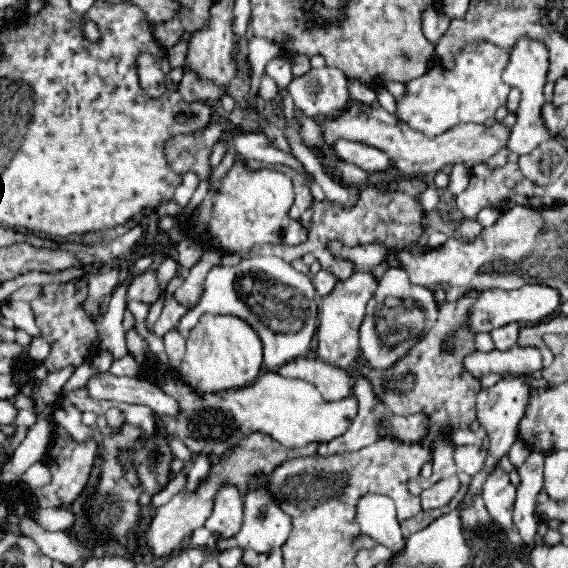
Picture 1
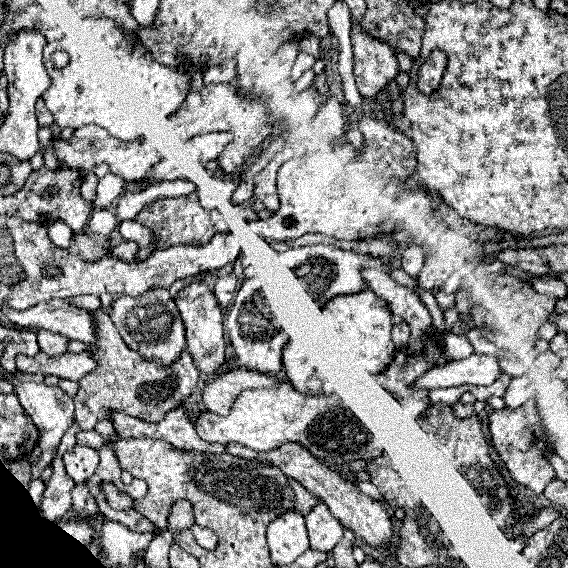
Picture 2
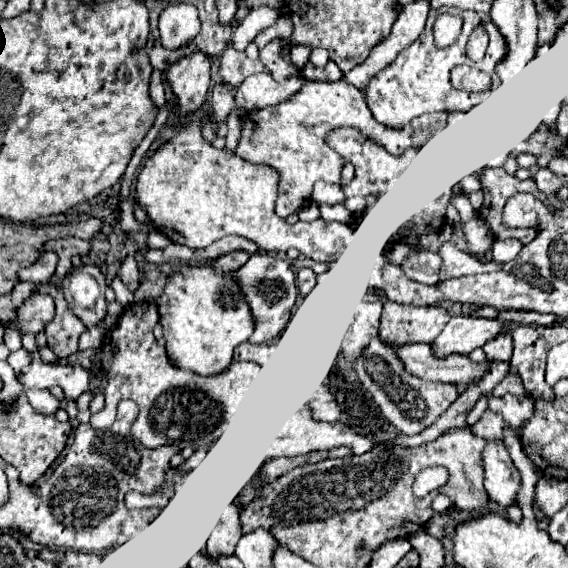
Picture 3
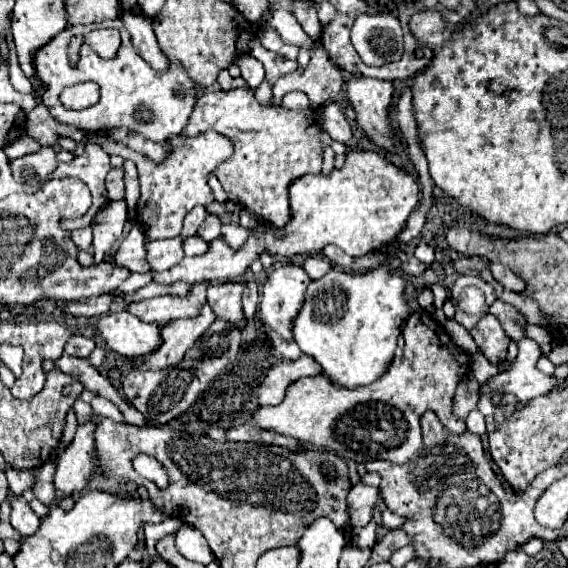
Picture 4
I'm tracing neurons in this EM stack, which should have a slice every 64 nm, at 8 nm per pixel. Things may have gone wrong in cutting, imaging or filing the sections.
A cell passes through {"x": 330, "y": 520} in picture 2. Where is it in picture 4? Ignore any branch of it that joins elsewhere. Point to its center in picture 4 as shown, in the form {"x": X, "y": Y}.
{"x": 320, "y": 545}

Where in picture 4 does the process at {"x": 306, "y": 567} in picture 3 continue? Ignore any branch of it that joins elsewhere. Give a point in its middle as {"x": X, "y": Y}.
{"x": 277, "y": 566}

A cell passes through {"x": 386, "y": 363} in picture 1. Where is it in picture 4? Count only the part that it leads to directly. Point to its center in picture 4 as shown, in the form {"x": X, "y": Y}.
{"x": 161, "y": 310}

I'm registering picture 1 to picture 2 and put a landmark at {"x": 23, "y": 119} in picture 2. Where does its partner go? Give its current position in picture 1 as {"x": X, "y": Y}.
{"x": 528, "y": 115}

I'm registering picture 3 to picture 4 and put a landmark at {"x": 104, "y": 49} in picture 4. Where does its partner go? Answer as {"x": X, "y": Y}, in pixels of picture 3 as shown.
{"x": 447, "y": 35}

